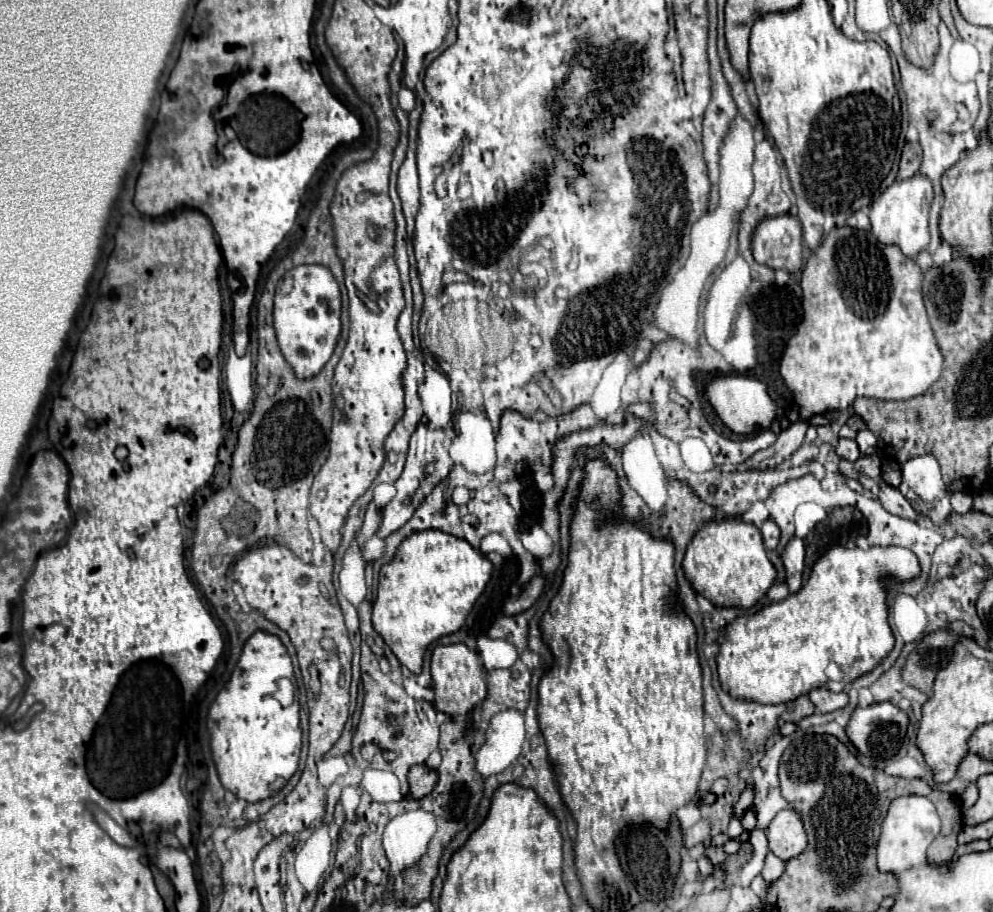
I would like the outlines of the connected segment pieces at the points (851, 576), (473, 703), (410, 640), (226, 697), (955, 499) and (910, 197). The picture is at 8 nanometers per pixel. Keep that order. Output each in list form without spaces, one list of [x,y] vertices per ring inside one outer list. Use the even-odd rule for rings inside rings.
[[[833,546],[815,562],[803,590],[787,596],[781,602],[769,604],[751,616],[735,618],[727,626],[727,640],[719,646],[717,654],[717,670],[723,688],[735,698],[755,700],[761,704],[781,704],[807,694],[811,688],[825,686],[823,674],[829,662],[835,662],[843,670],[843,684],[871,672],[895,646],[895,638],[887,622],[885,578],[907,582],[919,574],[921,566],[917,564],[917,556],[913,556],[913,552],[907,548],[871,546],[861,550],[859,546]]]
[[[465,644],[435,646],[433,654],[431,654],[431,676],[433,676],[433,692],[435,692],[433,706],[453,718],[469,714],[473,708],[477,708],[477,704],[487,694],[483,666],[481,666],[477,654],[473,650],[469,650]]]
[[[425,530],[411,534],[401,542],[395,558],[379,572],[379,588],[377,598],[373,602],[375,632],[385,640],[385,644],[391,648],[391,652],[403,666],[407,666],[413,674],[419,674],[427,646],[433,640],[445,634],[453,634],[463,626],[475,600],[481,596],[485,584],[489,582],[491,568],[491,562],[479,550],[471,548],[469,542],[459,540],[451,534],[445,534],[441,530]]]
[[[259,630],[245,642],[231,680],[217,694],[207,714],[211,754],[219,780],[225,790],[249,804],[277,794],[299,766],[299,704],[281,706],[273,698],[277,680],[281,678],[295,678],[291,658],[277,636]]]
[[[957,491],[952,493],[950,503],[955,512],[959,512],[959,514],[965,514],[965,512],[969,512],[969,510],[971,510],[973,498],[970,494]]]
[[[915,174],[907,180],[895,180],[877,200],[871,204],[869,220],[873,224],[873,234],[883,244],[897,244],[905,256],[915,258],[929,244],[929,208],[933,202],[933,186],[927,176]]]

